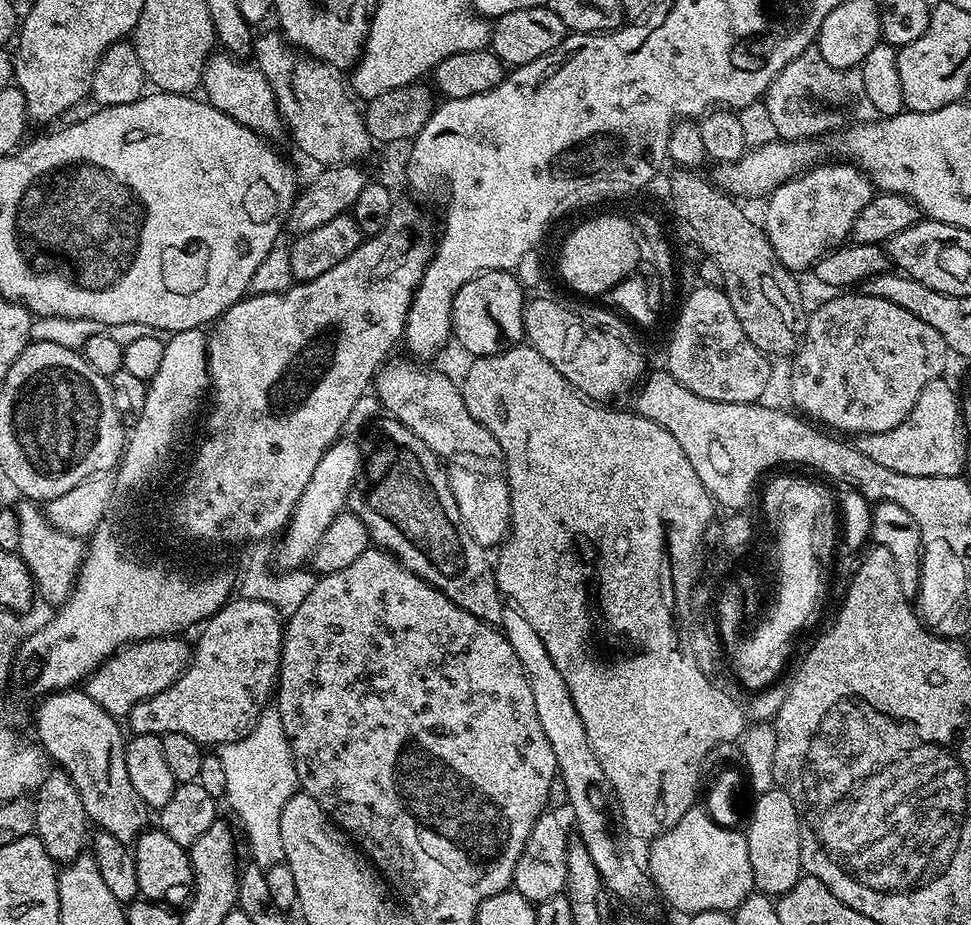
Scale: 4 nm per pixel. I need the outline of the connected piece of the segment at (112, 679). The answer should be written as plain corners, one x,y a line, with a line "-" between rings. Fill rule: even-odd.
179,635
159,636
153,640
139,640
136,644
127,644
104,664
101,664
86,681
86,691
102,710
117,718
127,717
128,711
138,702
154,694
162,694
182,673
188,670
192,662
193,649

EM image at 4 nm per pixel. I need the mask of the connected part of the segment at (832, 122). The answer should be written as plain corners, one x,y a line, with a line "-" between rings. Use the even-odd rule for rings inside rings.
819,47
798,54
770,82
762,97
762,105
768,111
775,135
781,140
810,140
824,138
847,128
850,124
865,124
877,119
874,105
866,94
859,67
835,68
822,58

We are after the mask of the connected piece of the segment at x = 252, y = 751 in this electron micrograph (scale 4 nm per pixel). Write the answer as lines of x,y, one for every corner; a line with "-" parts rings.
274,706
265,708
259,722
238,742
219,745
218,755
226,773
224,796
236,811
244,832
248,835
248,846
252,850
251,863
269,869
281,863
282,810
286,802
298,791
298,781
292,751
282,730
280,711

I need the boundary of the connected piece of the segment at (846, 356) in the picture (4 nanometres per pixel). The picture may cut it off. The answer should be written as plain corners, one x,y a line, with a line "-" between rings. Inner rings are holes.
859,294
833,296
836,297
826,301
821,308
811,309
804,340
791,361
792,400
805,417
840,434
894,430
894,426
901,424
910,410
914,410
918,394
926,390
928,383
945,375
944,367
948,364
950,349
934,326
926,326
922,318
914,318
910,310
902,310
902,306
886,302
886,298

